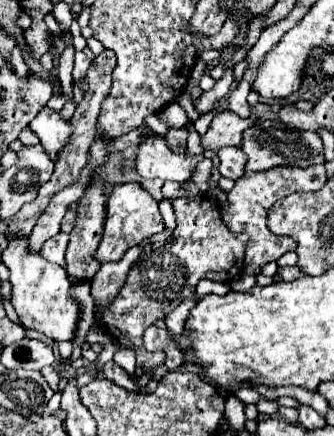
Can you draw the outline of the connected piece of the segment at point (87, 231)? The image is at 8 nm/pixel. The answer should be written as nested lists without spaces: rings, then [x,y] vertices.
[[[97,178],[97,182],[93,182],[93,186],[89,186],[89,190],[85,192],[85,198],[81,198],[81,202],[77,204],[77,224],[71,232],[71,240],[69,240],[69,246],[67,246],[67,254],[65,254],[65,260],[67,260],[67,276],[71,280],[77,280],[77,282],[91,282],[93,276],[97,274],[99,270],[99,262],[93,258],[99,242],[101,242],[101,234],[103,234],[103,224],[105,224],[105,188],[103,188],[103,182]]]

